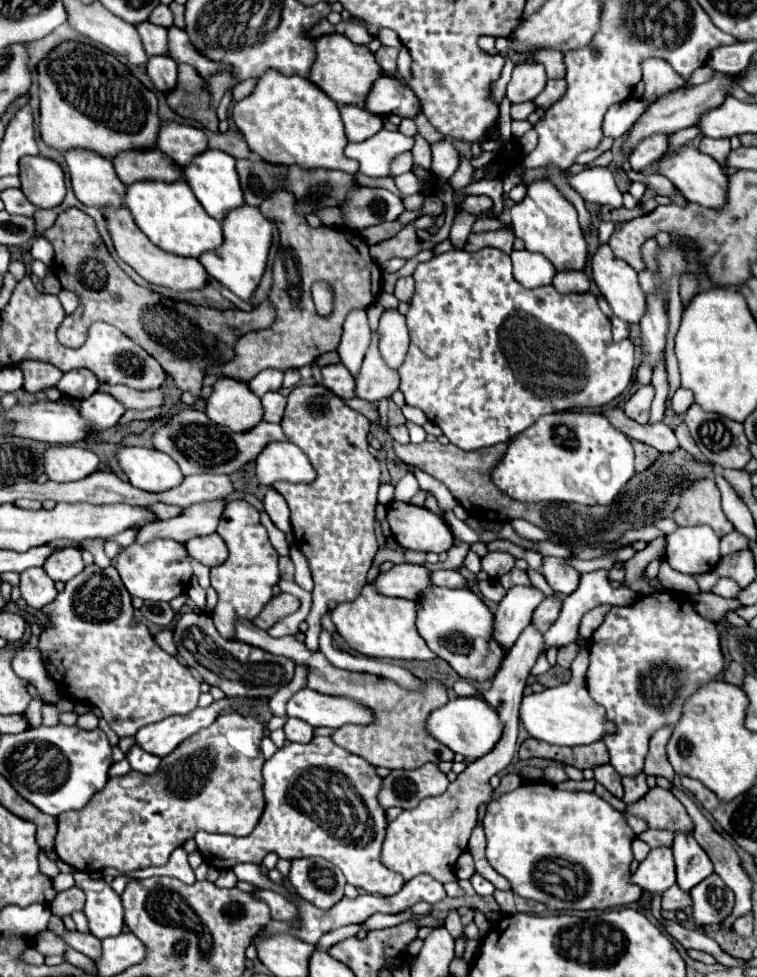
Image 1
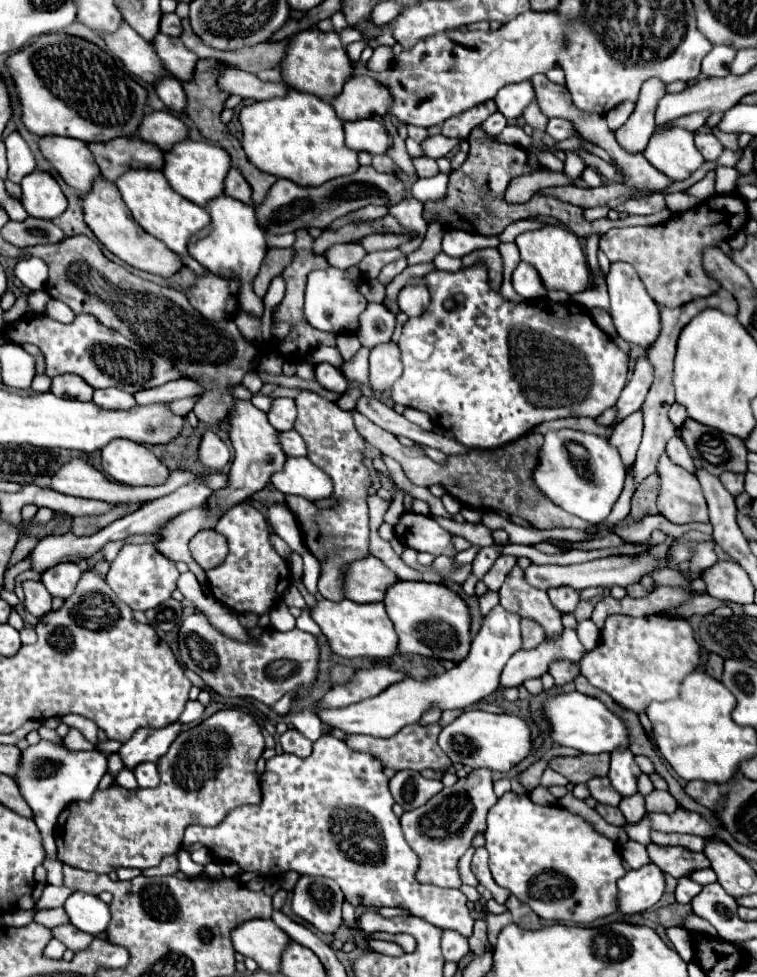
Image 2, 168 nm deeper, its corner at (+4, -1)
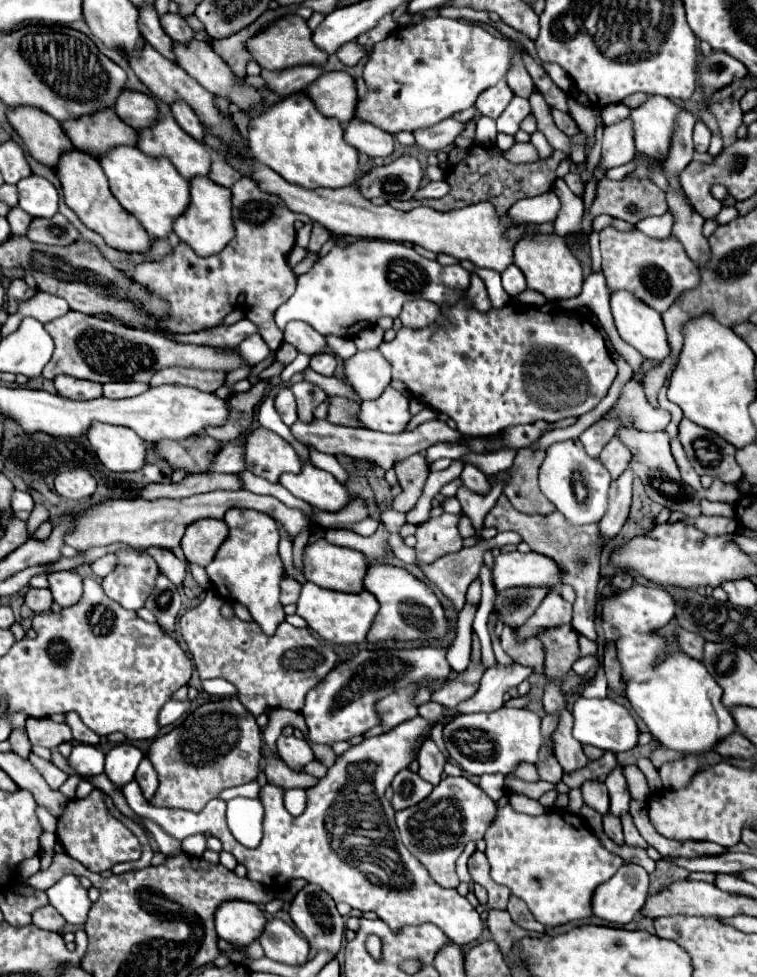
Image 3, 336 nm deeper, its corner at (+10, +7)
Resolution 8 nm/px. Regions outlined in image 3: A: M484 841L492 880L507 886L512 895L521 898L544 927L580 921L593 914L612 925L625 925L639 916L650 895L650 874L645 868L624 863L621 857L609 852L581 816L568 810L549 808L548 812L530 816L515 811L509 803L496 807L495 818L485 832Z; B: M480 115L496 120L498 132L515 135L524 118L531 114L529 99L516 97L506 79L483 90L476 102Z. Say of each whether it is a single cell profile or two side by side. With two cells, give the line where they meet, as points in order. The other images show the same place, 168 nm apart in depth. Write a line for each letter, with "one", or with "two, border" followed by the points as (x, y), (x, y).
A: two, border (623, 862), (608, 879), (603, 881), (594, 890), (591, 898), (593, 913)
B: two, border (515, 97), (504, 108), (496, 119)

